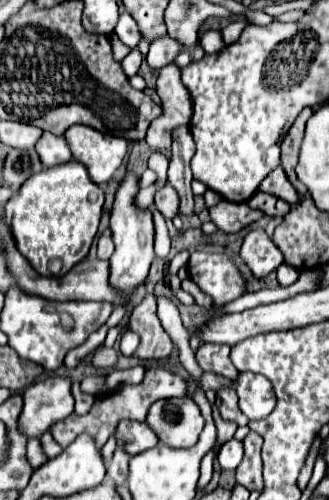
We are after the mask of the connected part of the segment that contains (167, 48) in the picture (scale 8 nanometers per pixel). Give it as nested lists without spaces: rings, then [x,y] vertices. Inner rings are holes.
[[[169,36],[153,42],[151,48],[149,48],[149,58],[147,58],[149,66],[153,66],[157,70],[167,66],[169,62],[173,62],[173,56],[177,54],[177,48],[181,48],[181,46],[177,46],[173,40],[169,40]]]

